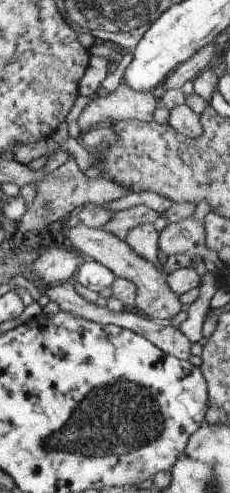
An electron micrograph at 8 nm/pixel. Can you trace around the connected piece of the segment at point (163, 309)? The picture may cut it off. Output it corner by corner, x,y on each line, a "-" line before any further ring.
79,222
75,227
67,227
66,225
58,227
59,241
64,243
68,248
74,251
81,251
83,255
88,255
93,259
107,267
113,277
127,279
135,285
137,293
135,294
135,309
139,309
139,313
147,315
151,322
161,319
169,319
175,317
179,313
181,302
178,296
167,287
165,275
155,269
146,259
139,257
125,242
115,235
101,231
101,229
88,228

